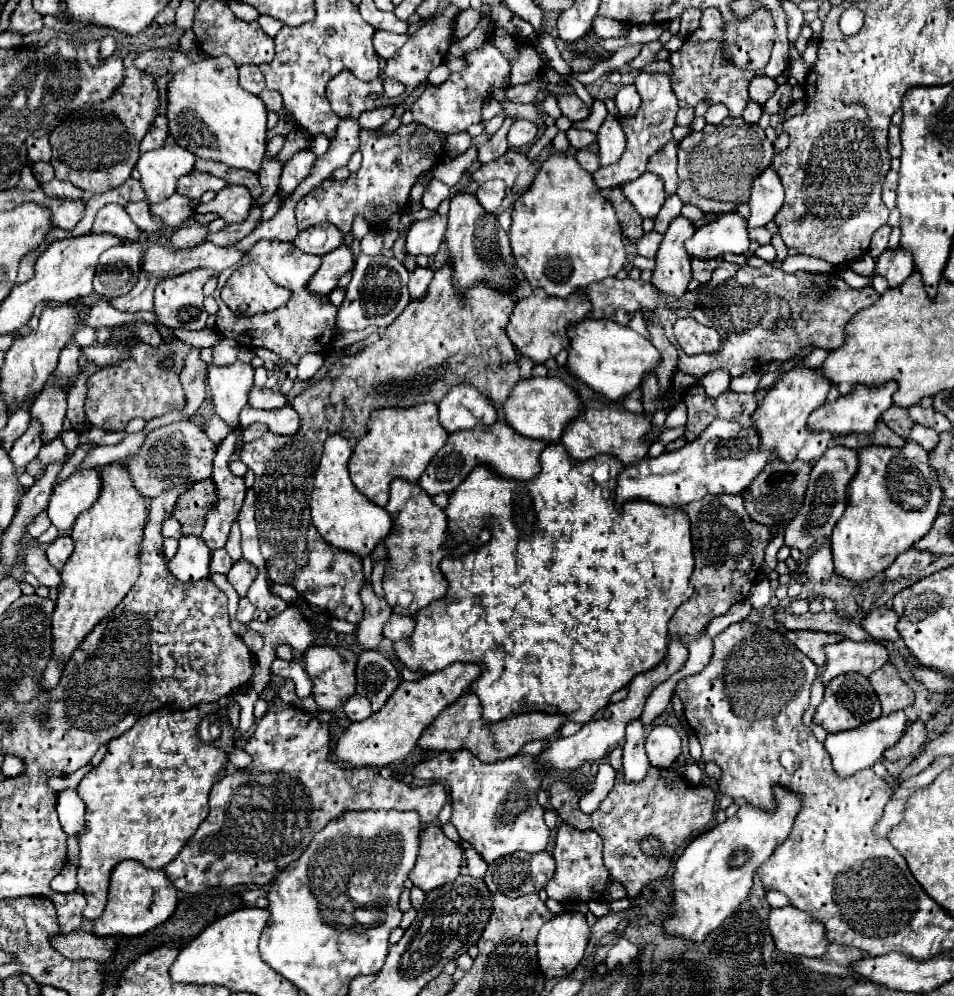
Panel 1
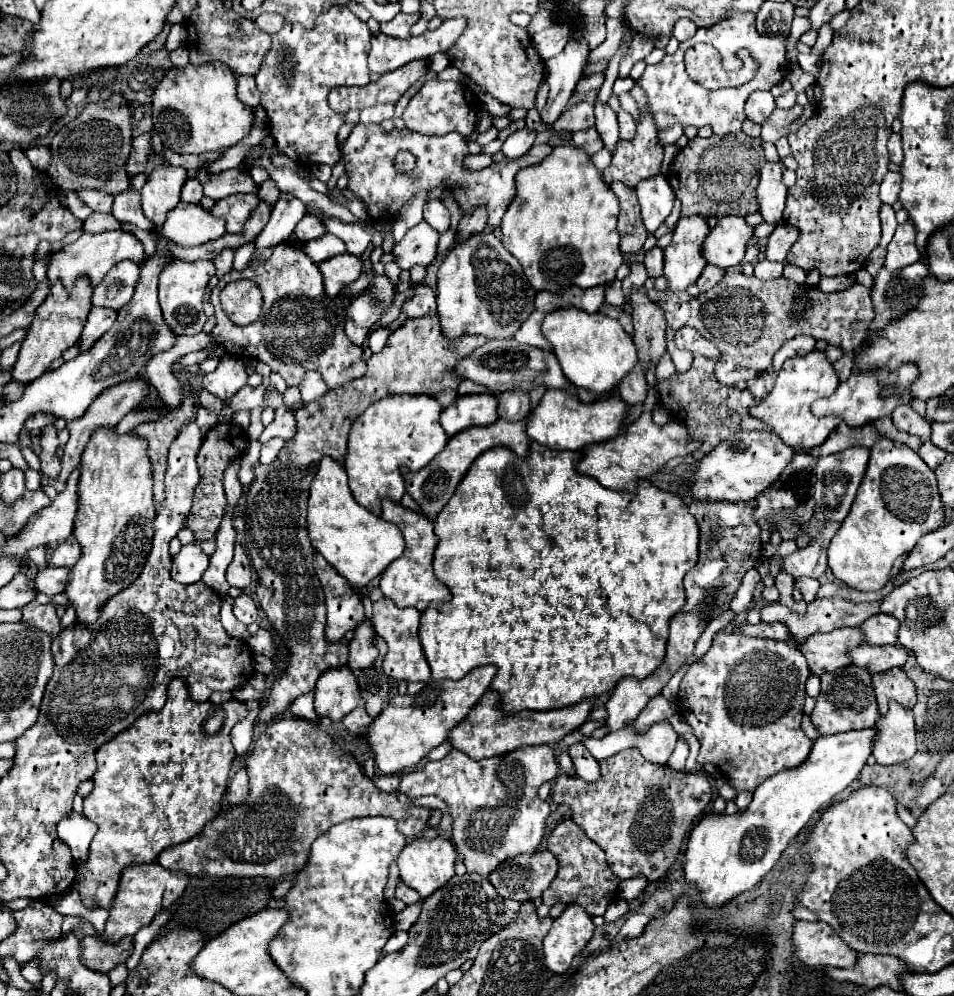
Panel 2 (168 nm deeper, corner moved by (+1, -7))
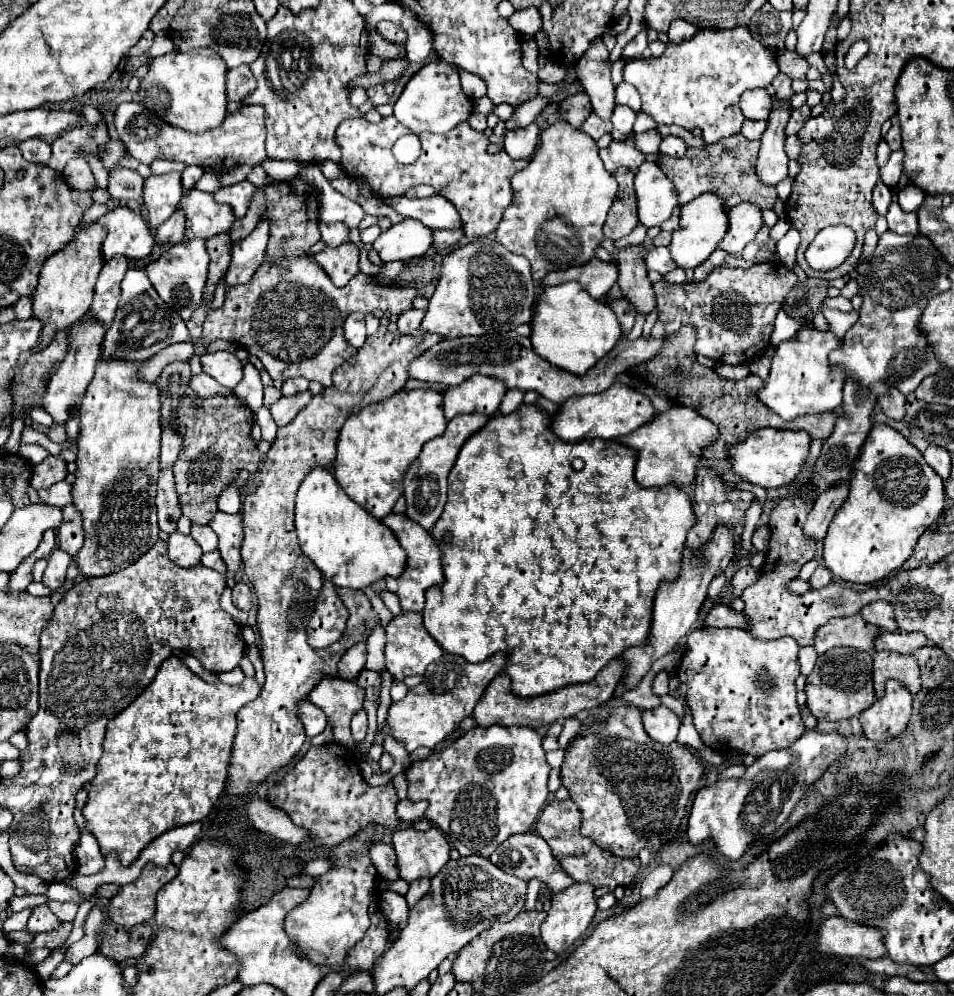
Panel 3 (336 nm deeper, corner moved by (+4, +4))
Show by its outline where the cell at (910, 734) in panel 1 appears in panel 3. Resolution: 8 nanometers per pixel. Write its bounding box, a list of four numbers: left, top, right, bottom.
[860,680,912,742]

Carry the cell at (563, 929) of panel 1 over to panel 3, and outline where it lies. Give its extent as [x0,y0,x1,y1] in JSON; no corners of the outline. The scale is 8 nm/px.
[542,884,596,954]

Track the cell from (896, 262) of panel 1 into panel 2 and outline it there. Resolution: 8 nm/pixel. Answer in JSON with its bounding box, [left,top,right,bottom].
[885,221,919,273]

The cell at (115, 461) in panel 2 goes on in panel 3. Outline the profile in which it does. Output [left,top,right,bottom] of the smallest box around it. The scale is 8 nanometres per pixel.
[72,358,160,576]

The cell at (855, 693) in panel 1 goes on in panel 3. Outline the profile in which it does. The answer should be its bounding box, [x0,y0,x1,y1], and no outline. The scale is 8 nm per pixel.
[806,648,876,720]

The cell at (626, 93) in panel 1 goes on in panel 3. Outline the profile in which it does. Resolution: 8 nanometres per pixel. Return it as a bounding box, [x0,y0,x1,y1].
[610,106,636,140]

